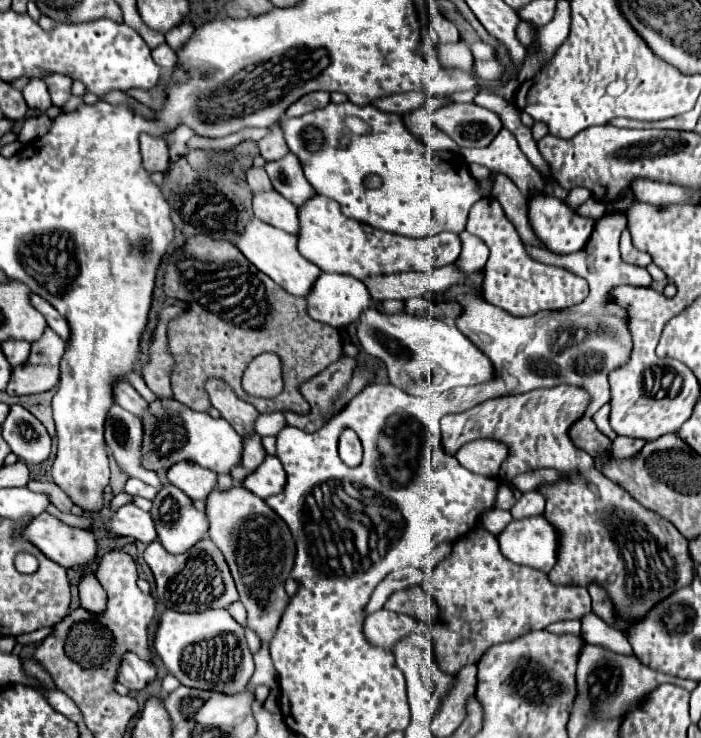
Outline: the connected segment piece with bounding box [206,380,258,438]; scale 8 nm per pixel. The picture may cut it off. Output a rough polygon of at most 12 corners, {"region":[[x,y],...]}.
{"region":[[208,380],[212,406],[242,438],[258,410],[222,380]]}

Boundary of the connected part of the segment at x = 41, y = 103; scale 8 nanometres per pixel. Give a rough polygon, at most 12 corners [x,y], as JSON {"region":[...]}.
{"region":[[40,78],[22,90],[34,114],[46,114],[52,106],[48,88]]}

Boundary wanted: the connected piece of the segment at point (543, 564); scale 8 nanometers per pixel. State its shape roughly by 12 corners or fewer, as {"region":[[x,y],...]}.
{"region":[[542,516],[512,520],[500,552],[550,572],[560,534]]}

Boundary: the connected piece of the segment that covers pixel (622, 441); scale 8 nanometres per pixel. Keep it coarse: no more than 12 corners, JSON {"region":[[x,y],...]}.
{"region":[[616,436],[614,458],[632,458],[646,440]]}

